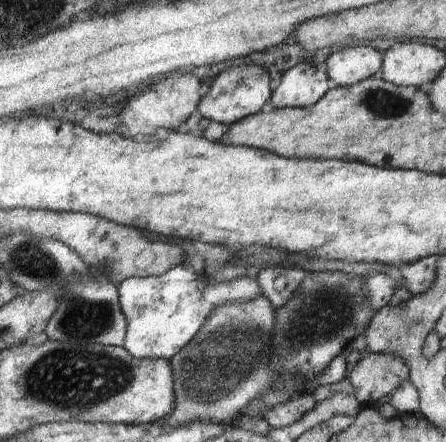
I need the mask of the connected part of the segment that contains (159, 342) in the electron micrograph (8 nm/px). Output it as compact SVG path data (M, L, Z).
M183 264L169 272L147 278L131 277L116 285L120 307L126 320L123 348L135 358L171 360L201 330L215 306L226 302L244 302L263 294L255 278L211 284Z

